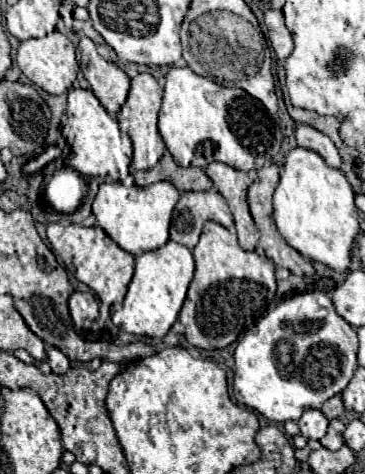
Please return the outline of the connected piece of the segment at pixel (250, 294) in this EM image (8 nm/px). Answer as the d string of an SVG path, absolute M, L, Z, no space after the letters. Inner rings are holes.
M215 221L205 223L193 257L195 277L189 285L179 321L185 325L185 337L191 345L201 349L223 349L241 333L253 329L267 311L277 289L275 265L265 255L241 249L237 235Z

